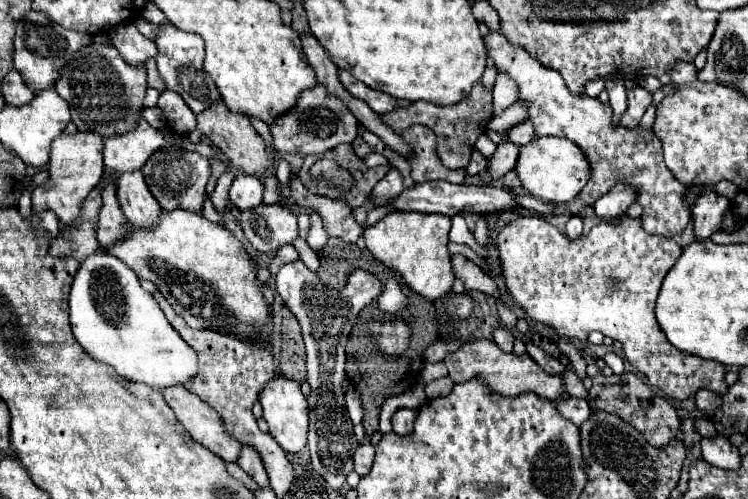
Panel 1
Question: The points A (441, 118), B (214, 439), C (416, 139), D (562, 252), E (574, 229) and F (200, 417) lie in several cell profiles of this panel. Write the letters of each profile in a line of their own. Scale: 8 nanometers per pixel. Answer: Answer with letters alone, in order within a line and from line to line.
A
B F
C
D
E

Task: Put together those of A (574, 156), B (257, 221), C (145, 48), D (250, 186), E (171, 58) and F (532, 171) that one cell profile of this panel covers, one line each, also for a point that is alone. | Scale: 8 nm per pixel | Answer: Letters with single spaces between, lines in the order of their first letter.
A F
B
C
D
E

